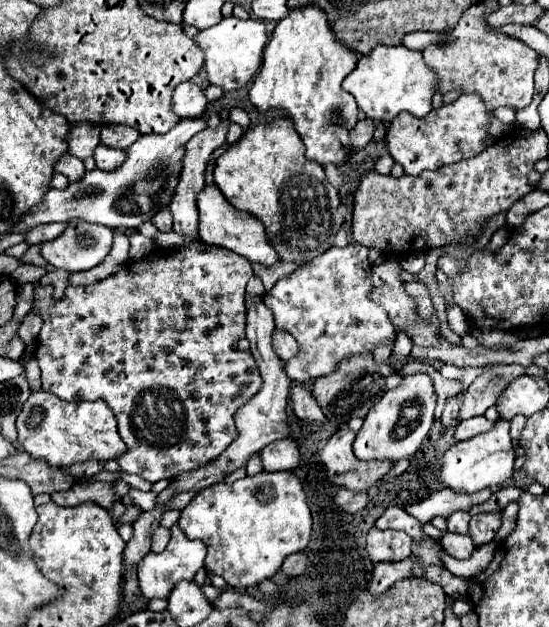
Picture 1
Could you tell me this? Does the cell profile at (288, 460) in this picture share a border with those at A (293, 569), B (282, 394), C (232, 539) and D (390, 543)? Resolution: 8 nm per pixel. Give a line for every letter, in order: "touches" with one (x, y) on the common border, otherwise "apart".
A: apart
B: touches (274, 441)
C: touches (277, 470)
D: apart

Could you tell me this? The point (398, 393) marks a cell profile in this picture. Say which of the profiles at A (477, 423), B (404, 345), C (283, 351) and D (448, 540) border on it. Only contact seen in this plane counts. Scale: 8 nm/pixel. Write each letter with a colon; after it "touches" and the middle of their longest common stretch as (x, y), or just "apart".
A: apart
B: apart
C: apart
D: apart

